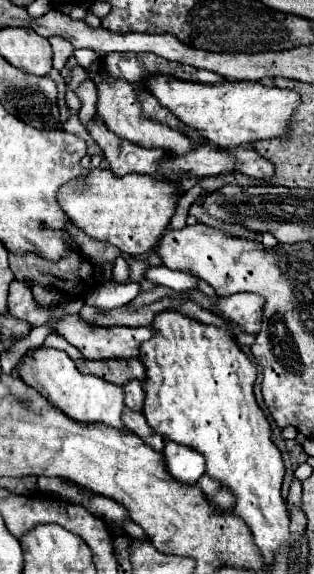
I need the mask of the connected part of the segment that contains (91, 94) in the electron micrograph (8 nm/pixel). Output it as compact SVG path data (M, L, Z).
M84 80L74 94L82 100L82 110L78 112L78 116L82 124L88 124L88 120L96 116L96 86L90 80Z

